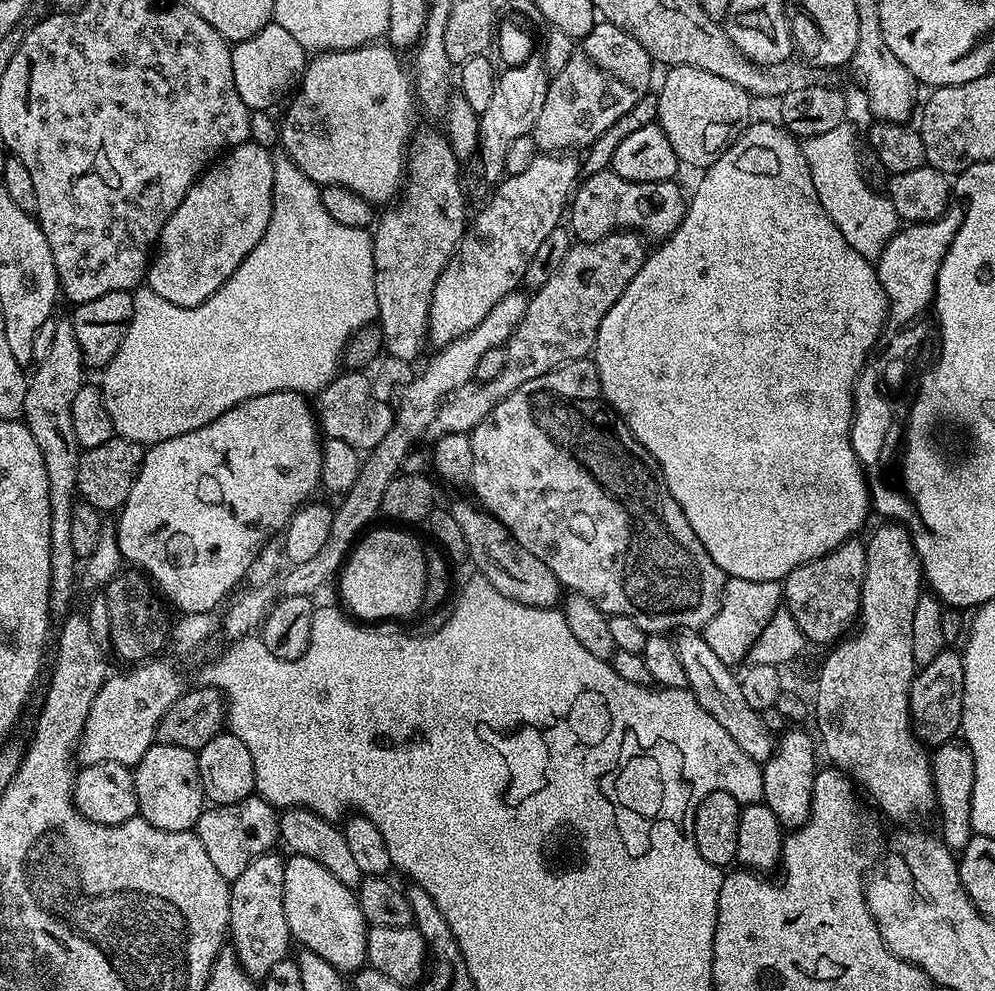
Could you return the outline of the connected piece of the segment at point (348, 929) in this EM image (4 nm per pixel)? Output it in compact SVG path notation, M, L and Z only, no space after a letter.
M295 854L289 855L284 862L284 913L288 929L293 941L305 952L313 952L330 962L341 974L355 974L365 967L368 955L366 954L366 938L369 924L364 920L362 910L356 901L353 889L342 886L326 866L314 862L314 858L302 858Z

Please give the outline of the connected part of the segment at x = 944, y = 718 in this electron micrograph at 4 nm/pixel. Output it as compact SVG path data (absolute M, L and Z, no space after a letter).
M946 648L937 658L918 671L910 692L913 729L929 747L949 743L961 731L962 706L965 694L965 670L961 653Z

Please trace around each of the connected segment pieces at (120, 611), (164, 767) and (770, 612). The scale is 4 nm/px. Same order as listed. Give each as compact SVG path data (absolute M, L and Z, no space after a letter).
M129 569L119 573L105 587L108 598L108 615L110 616L109 647L127 663L137 664L155 657L167 642L170 624L166 622L166 614L154 596L155 591L148 578L137 569Z
M159 742L152 744L135 764L132 781L139 819L150 822L150 826L158 826L158 830L187 832L195 829L206 801L193 749Z
M725 579L718 614L714 614L714 618L710 618L710 622L702 629L706 646L710 646L710 650L714 650L718 658L722 658L722 662L730 666L740 663L743 665L749 659L751 647L758 640L758 636L782 606L783 599L784 589L781 581Z

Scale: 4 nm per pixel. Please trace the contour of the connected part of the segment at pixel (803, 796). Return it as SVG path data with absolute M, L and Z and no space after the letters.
M796 726L783 733L777 739L776 751L772 753L772 757L762 764L762 803L774 810L774 818L778 818L780 825L788 830L800 828L810 818L814 778L818 771L817 741L811 731L803 732L800 728L803 727Z

